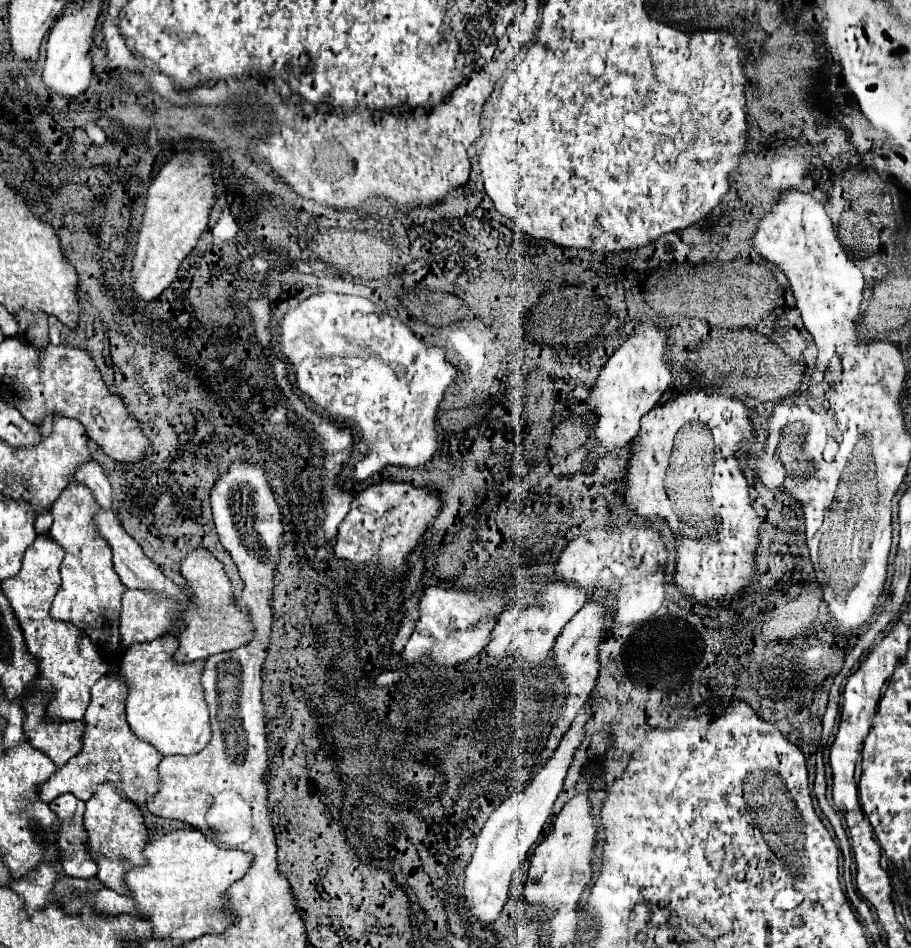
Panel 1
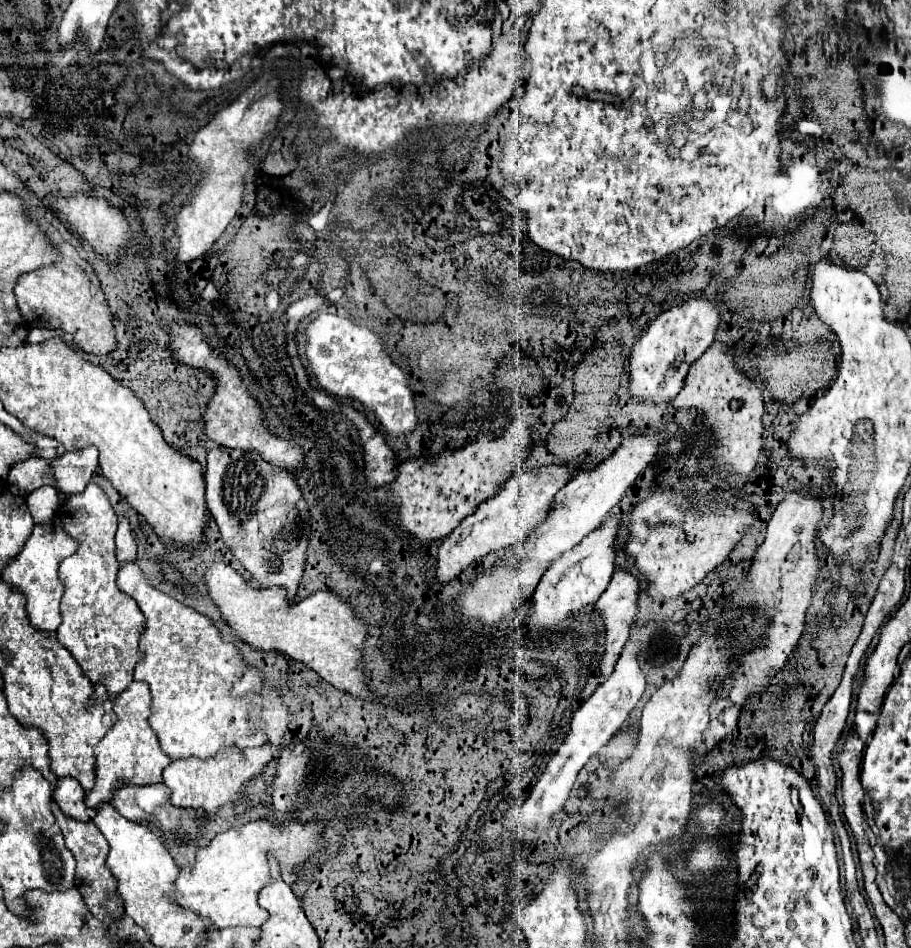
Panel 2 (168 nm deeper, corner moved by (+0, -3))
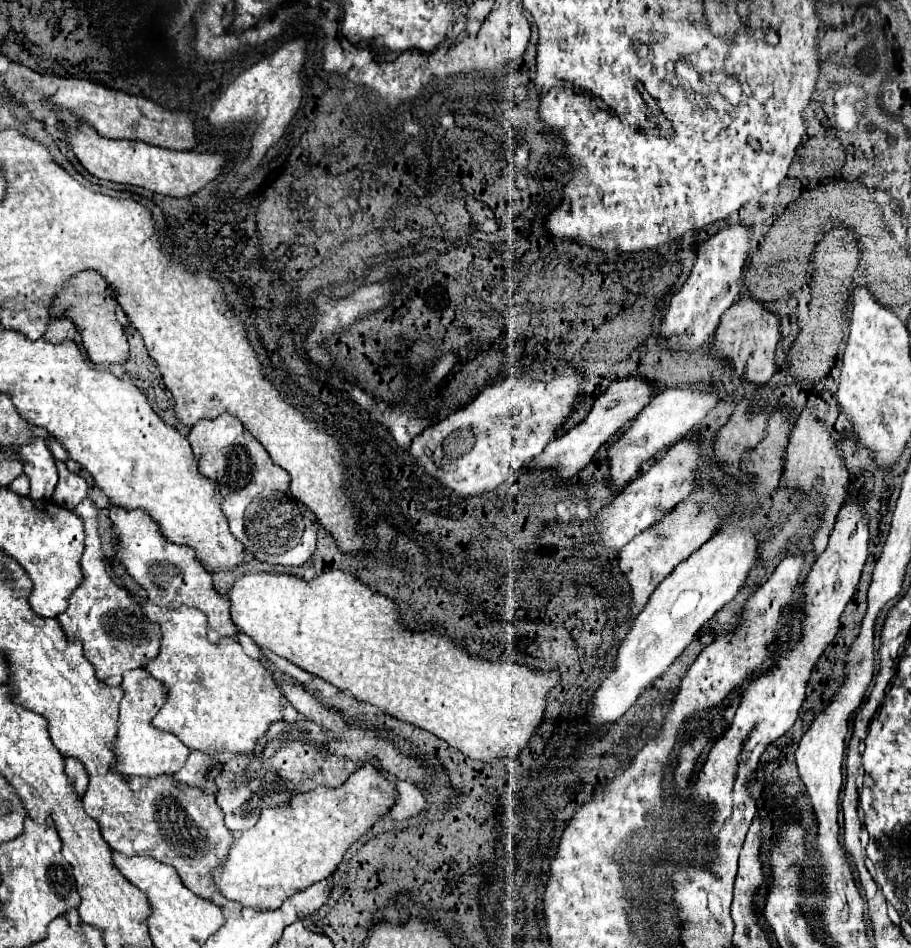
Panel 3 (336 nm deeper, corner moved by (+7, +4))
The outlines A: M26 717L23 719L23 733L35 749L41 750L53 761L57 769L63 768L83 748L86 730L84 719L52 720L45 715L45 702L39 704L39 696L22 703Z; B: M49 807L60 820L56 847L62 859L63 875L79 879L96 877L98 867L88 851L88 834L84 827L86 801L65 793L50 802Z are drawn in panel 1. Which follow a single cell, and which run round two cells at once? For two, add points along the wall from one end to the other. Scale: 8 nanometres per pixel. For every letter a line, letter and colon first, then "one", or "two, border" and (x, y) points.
A: one
B: one

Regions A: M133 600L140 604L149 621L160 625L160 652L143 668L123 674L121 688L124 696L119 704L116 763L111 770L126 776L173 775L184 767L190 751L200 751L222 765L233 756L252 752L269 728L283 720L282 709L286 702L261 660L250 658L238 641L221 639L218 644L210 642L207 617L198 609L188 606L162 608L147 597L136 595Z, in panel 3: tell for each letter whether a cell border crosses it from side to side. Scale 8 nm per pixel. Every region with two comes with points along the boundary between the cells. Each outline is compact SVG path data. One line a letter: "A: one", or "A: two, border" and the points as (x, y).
A: two, border (143, 668), (167, 687), (167, 697), (151, 722), (156, 727), (173, 733), (190, 750)

